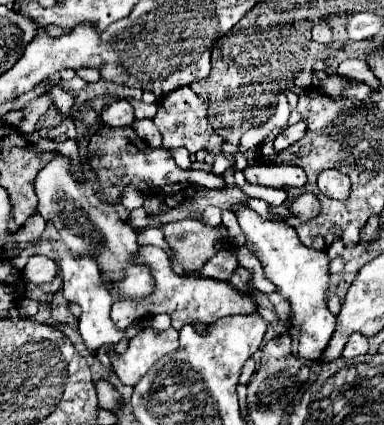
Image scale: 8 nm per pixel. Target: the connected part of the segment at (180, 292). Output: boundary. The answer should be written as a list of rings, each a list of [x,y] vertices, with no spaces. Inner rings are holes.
[[[144,246],[140,252],[140,262],[148,264],[152,268],[154,280],[156,280],[156,290],[150,298],[142,300],[142,302],[130,302],[126,298],[122,298],[116,290],[110,288],[114,304],[112,304],[112,322],[118,326],[118,330],[124,330],[126,326],[130,326],[134,320],[138,318],[146,318],[146,316],[154,316],[154,314],[170,314],[172,318],[172,328],[180,330],[186,324],[192,322],[204,322],[204,324],[212,324],[218,318],[224,316],[232,316],[232,314],[258,314],[258,306],[252,300],[250,294],[242,294],[240,290],[236,290],[230,282],[222,282],[222,280],[210,280],[206,276],[178,276],[172,272],[170,266],[170,258],[162,248],[156,246]]]

